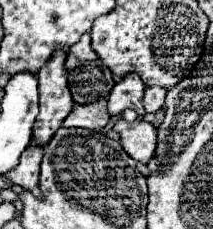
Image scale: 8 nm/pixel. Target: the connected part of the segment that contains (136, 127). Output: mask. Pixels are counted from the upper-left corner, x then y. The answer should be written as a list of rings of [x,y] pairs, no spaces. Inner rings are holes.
[[[118,119],[114,129],[120,135],[120,143],[124,151],[140,163],[148,163],[156,149],[156,127],[144,119],[136,119],[132,123]]]

